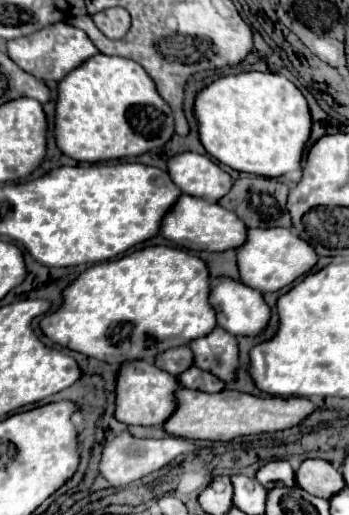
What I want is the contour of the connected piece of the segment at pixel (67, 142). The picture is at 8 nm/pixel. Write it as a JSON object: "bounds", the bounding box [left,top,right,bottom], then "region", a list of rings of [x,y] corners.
{"bounds":[54,55,174,163],"region":[[[94,55],[58,83],[54,141],[58,149],[86,163],[136,157],[162,147],[174,133],[170,107],[156,95],[146,71],[124,57]]]}

